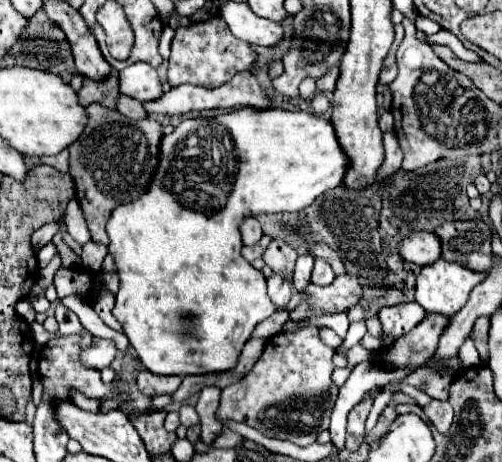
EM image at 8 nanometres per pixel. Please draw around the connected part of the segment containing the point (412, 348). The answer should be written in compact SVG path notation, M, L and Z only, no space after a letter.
M427 313L425 319L411 329L407 335L395 339L395 345L387 351L377 353L377 361L385 361L383 367L399 369L399 367L419 367L425 359L435 353L439 345L439 337L443 329L449 325L451 317L441 313Z

